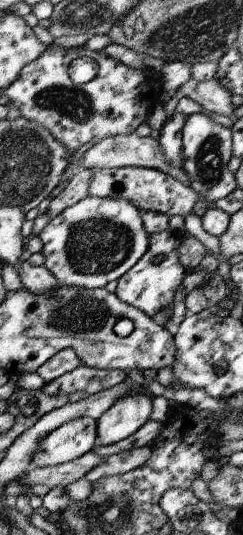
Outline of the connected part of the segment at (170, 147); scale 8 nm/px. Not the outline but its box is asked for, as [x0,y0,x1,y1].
[159,112,187,168]

